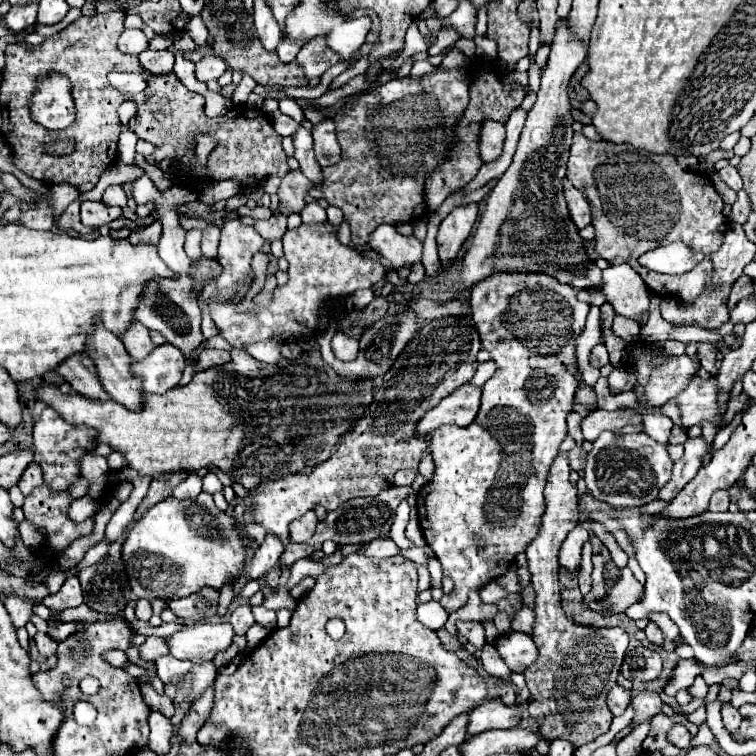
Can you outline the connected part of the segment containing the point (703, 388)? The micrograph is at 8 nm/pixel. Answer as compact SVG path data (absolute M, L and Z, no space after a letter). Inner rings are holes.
M695 376L689 386L677 396L681 416L683 416L683 426L695 426L701 422L713 422L715 426L725 426L727 420L725 416L719 416L717 412L717 380L709 378L703 380Z

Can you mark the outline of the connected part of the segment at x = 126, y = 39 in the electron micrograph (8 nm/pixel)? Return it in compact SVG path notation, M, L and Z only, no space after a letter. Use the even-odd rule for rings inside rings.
M125 30L119 38L119 50L125 54L141 54L143 50L147 50L147 36L141 30Z

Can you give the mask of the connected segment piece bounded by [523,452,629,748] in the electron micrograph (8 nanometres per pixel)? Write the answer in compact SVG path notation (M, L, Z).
M559 454L553 460L545 502L547 510L543 514L543 524L537 538L527 546L527 560L531 570L531 584L535 588L535 626L531 632L533 642L539 648L539 658L525 668L523 676L527 680L529 696L529 716L537 722L541 736L549 742L561 738L571 742L575 748L593 742L597 736L605 734L611 726L613 714L607 708L609 688L617 682L619 668L629 644L629 636L623 628L593 628L581 626L565 616L561 608L561 594L557 584L557 552L567 538L567 534L577 526L577 488L569 480L571 468L567 454Z

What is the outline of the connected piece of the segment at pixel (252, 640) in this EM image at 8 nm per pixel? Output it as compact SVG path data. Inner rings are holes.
M255 622L245 636L247 636L247 640L249 640L249 650L253 650L257 644L261 644L261 640L265 640L265 636L269 636L269 628Z

